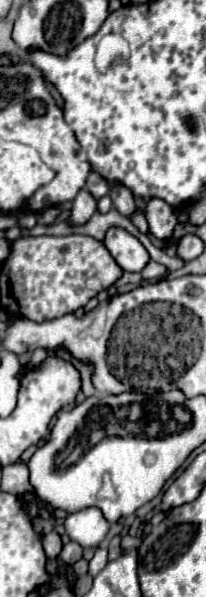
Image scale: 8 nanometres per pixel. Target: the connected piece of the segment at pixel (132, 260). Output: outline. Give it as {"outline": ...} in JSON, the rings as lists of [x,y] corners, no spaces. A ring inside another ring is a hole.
{"outline":[[[110,227],[106,231],[104,245],[124,271],[142,271],[150,259],[144,245],[120,227]]]}

